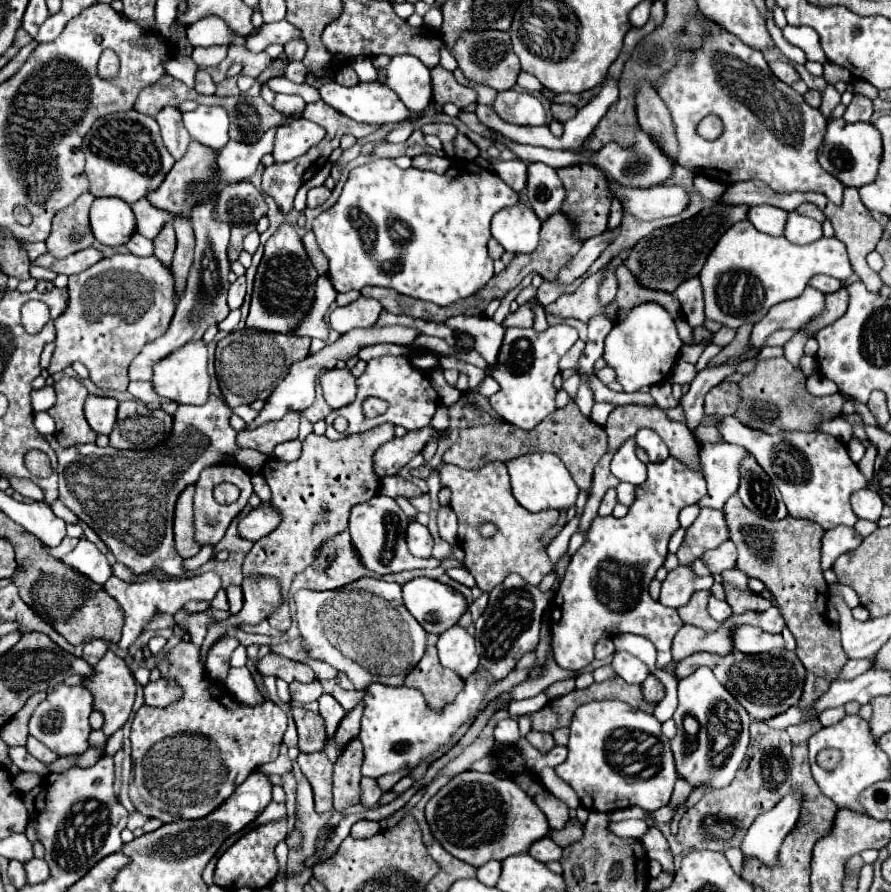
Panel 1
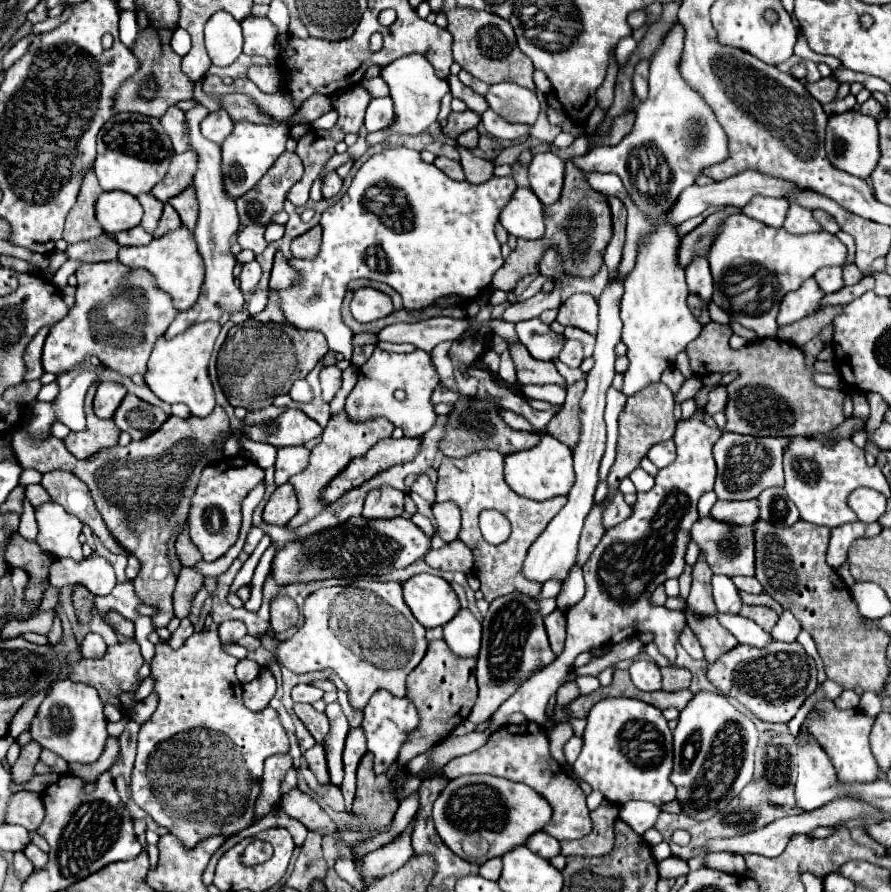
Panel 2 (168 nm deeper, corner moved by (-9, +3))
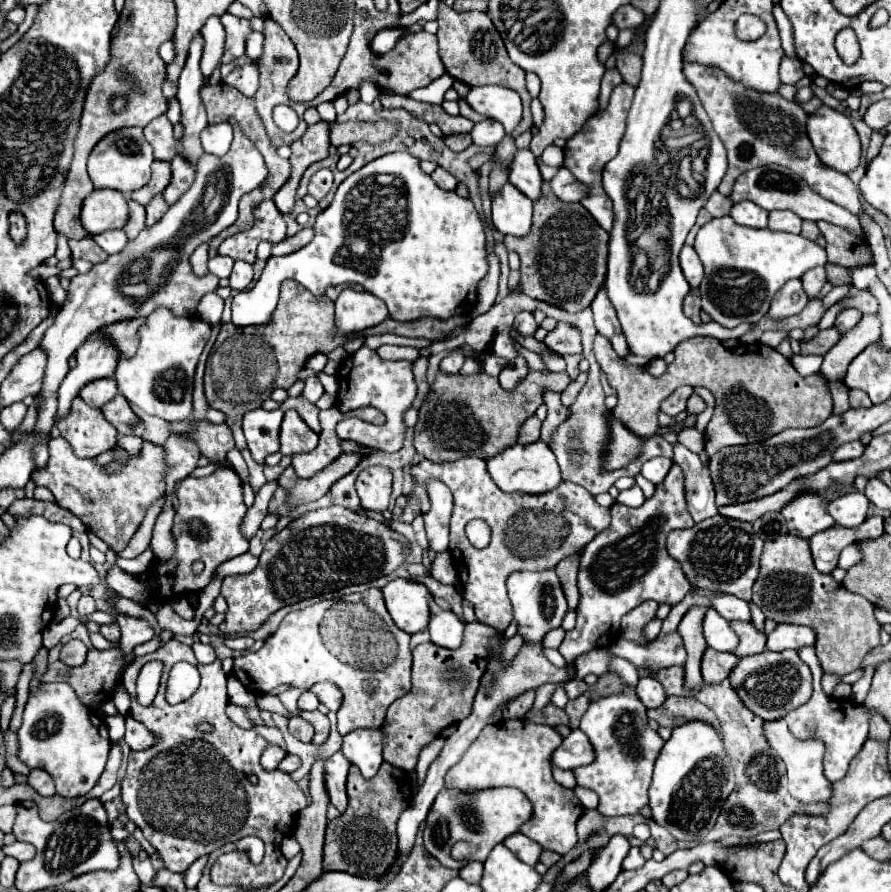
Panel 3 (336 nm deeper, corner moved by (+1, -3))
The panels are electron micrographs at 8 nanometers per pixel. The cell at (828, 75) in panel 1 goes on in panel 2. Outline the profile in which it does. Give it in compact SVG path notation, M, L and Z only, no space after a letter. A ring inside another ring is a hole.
M828 76L828 78L822 78L814 84L806 84L806 90L820 102L820 104L828 104L836 98L836 90L838 90L838 80Z

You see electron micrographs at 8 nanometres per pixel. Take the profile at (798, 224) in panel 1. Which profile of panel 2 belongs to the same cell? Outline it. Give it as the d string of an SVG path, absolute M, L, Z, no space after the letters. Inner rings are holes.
M790 204L784 228L790 234L810 234L810 232L822 230L822 226L814 220L812 212L808 208L802 208L802 206L796 206L796 204Z

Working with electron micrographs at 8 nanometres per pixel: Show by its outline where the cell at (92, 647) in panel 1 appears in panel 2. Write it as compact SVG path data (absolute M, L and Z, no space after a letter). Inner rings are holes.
M88 634L80 644L82 658L100 658L100 656L104 656L104 652L106 652L106 644L104 644L102 636L98 636L98 634Z

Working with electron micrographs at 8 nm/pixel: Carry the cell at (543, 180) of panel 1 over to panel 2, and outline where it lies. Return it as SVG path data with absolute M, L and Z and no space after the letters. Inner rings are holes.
M536 154L528 166L528 178L532 192L540 198L544 206L552 206L562 196L564 186L564 160L554 154Z

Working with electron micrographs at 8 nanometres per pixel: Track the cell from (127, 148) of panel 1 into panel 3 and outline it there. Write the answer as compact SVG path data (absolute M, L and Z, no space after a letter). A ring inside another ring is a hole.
M122 128L114 134L108 134L98 142L88 158L88 174L92 178L94 188L112 188L122 194L130 194L150 180L150 164L154 162L150 144L144 140L140 128Z

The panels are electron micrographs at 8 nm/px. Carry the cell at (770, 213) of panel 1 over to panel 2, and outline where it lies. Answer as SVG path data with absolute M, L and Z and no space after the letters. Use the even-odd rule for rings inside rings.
M756 196L748 206L744 206L744 214L750 218L756 218L758 222L764 222L772 228L782 228L784 218L788 214L788 202L784 198L762 198Z

